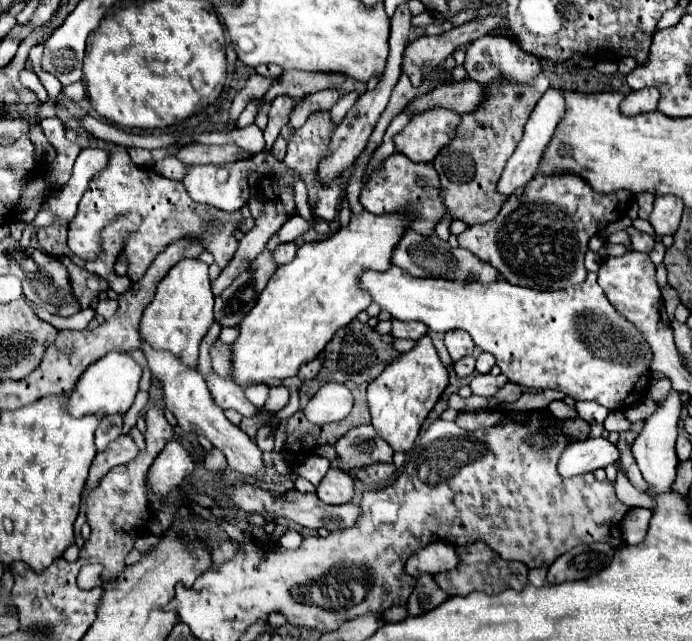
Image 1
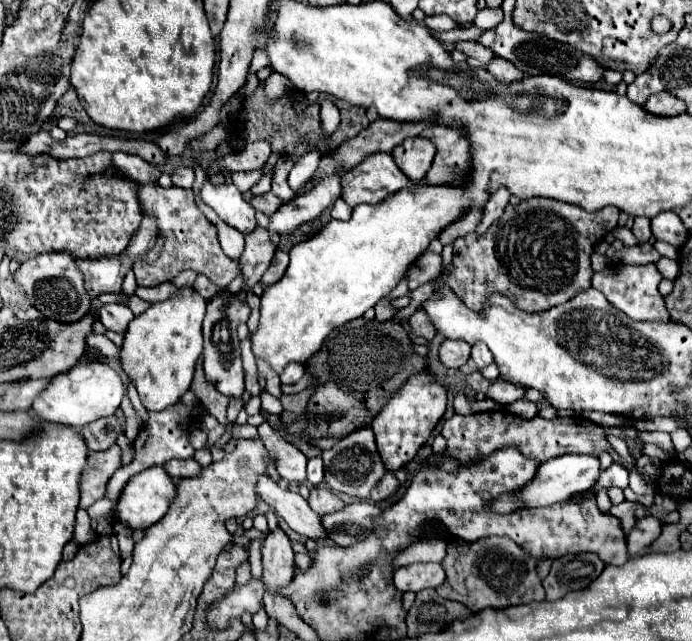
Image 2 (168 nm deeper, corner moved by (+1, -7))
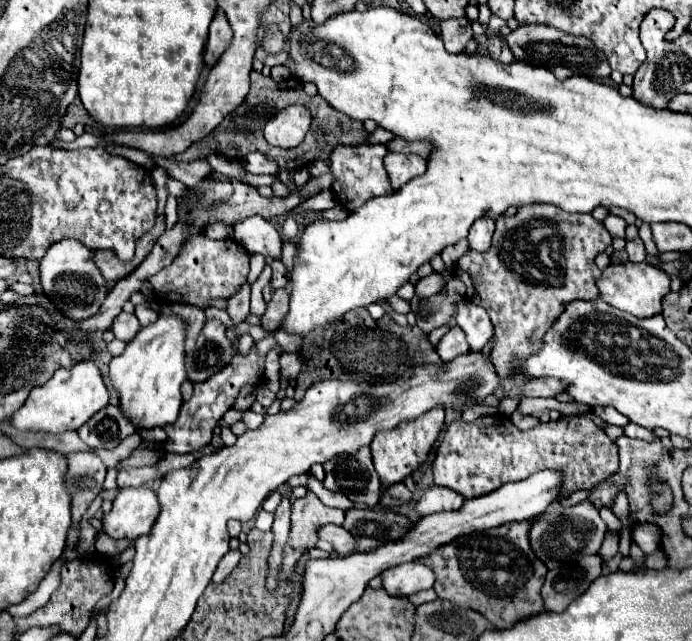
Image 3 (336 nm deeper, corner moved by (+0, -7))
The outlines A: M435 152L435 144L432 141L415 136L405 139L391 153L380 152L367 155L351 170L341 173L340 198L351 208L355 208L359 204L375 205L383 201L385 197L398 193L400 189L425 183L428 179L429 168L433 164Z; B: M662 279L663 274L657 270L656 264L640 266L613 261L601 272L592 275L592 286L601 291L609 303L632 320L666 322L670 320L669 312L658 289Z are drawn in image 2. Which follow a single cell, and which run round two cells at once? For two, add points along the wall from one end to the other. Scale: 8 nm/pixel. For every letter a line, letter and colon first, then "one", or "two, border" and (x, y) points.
A: two, border (391, 153), (397, 167), (417, 184)
B: one

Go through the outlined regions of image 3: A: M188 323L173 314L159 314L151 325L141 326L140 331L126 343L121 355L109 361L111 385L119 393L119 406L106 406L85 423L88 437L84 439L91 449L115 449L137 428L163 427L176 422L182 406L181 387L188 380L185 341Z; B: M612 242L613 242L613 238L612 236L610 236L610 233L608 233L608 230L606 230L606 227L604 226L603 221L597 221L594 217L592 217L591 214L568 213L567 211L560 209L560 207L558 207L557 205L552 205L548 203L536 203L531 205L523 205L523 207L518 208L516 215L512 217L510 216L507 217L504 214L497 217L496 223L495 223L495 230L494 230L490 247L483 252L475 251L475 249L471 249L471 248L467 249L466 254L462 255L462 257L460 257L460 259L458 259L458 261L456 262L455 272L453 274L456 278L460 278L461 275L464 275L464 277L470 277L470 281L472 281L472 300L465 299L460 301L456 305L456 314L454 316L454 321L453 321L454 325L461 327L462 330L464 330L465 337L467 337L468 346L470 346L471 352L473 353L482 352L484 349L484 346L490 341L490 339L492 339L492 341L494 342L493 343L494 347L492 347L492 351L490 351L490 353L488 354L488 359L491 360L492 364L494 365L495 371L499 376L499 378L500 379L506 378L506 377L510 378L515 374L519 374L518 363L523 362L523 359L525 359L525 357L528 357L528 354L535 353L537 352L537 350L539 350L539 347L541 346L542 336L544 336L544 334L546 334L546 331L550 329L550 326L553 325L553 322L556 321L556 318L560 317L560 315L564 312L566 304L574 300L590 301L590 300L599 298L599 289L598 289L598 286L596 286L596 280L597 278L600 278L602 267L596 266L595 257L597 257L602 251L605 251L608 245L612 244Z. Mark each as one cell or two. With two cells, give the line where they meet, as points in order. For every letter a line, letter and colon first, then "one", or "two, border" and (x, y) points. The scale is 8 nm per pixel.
A: two, border (119, 405), (120, 411), (136, 428)
B: two, border (470, 301), (479, 304), (487, 313), (492, 326), (492, 338)

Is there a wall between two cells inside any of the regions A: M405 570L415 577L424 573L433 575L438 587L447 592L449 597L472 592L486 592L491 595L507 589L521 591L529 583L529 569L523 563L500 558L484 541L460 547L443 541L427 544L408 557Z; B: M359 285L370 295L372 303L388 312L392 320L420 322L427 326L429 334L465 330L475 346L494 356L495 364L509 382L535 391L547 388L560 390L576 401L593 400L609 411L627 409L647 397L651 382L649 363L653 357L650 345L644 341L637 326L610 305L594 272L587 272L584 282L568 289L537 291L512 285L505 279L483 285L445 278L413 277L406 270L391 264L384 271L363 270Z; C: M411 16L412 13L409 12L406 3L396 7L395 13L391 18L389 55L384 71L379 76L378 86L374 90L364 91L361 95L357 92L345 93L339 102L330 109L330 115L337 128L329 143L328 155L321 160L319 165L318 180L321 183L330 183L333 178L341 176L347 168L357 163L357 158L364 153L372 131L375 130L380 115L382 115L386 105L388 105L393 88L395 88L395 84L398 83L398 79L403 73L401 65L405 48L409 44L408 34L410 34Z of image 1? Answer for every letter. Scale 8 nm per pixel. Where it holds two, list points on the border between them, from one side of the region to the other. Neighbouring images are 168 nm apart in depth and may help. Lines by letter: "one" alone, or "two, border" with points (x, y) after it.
A: two, border (457, 547), (458, 563), (452, 569), (433, 575)
B: one
C: two, border (360, 95), (347, 110), (339, 125)

